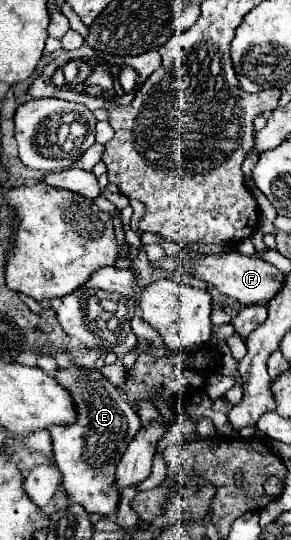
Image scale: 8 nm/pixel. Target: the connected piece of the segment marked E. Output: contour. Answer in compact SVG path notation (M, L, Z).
M75 363L59 367L55 373L59 385L63 385L77 411L77 421L71 425L51 425L55 465L63 473L63 487L67 495L85 507L87 513L113 515L119 503L119 493L113 489L115 463L123 457L127 445L141 429L139 415L121 397L121 393L103 375L77 367Z

